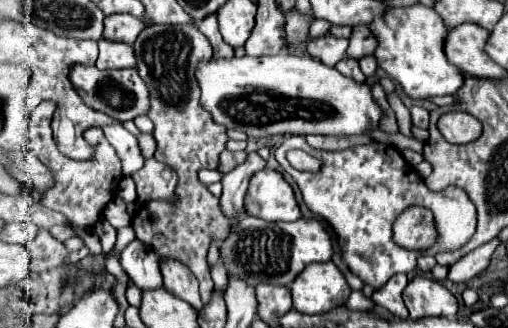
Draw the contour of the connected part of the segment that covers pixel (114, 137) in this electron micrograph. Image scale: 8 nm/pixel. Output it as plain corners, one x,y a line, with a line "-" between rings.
107,125
103,127
105,137
115,147
117,157
123,163
123,175
133,175
141,165
145,165
145,157
139,151
137,137
133,137
123,125

